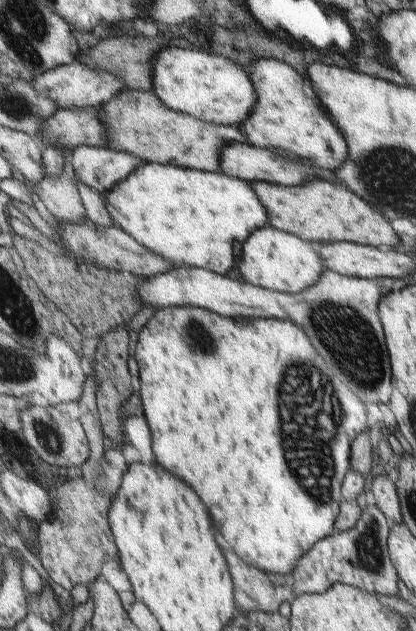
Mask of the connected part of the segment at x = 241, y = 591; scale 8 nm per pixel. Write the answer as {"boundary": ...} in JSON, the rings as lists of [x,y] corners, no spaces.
{"boundary":[[[215,532],[213,536],[215,536],[215,542],[219,544],[225,560],[227,560],[229,572],[231,572],[233,596],[237,602],[238,612],[274,613],[277,611],[279,604],[289,598],[289,592],[285,588],[281,588],[281,585],[271,584],[268,576],[262,570],[245,564],[239,556],[235,556],[231,546],[225,542],[225,538],[219,532]]]}

